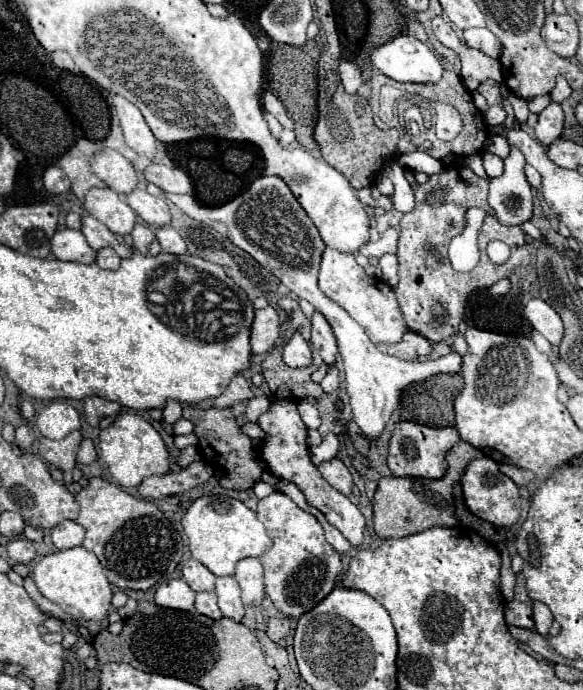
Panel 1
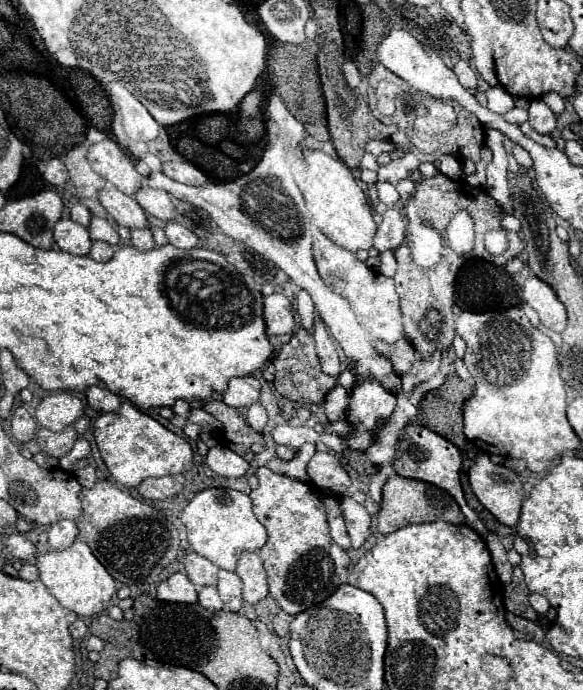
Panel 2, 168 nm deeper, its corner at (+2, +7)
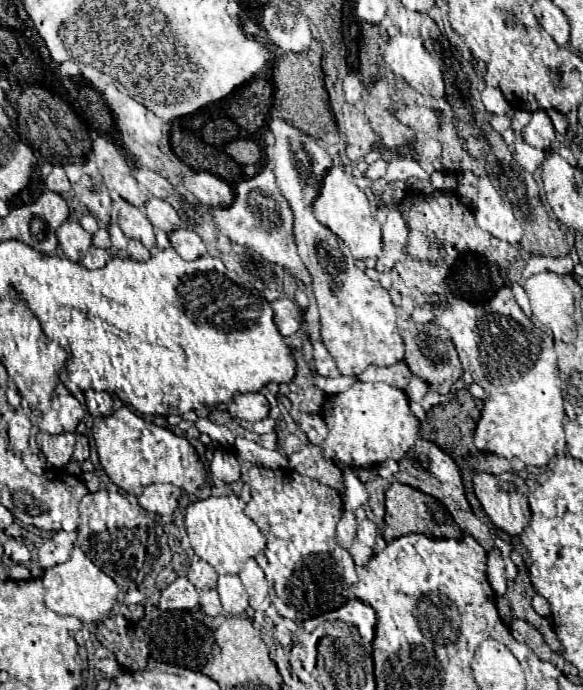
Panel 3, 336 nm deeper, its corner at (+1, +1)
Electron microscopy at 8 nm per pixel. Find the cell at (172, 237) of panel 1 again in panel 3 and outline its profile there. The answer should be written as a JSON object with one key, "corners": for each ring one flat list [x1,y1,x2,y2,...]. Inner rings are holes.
{"corners":[[180,227,180,229,172,231,170,233,170,243,176,249,176,253,186,261,192,261,192,259,206,253,206,247,202,247,202,239,190,229]]}

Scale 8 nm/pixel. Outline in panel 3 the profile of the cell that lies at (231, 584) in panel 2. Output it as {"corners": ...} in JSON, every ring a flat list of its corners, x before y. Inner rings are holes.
{"corners":[[238,575,218,577,218,593,220,593,222,609,228,615,242,615,248,611,248,595]]}

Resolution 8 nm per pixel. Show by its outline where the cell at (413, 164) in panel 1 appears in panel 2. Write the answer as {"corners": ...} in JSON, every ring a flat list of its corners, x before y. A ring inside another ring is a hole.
{"corners":[[441,155,437,161,435,161,435,167,439,169,439,173,451,177,451,179,459,179,463,177,463,171,461,171,461,163,453,157,453,155]]}

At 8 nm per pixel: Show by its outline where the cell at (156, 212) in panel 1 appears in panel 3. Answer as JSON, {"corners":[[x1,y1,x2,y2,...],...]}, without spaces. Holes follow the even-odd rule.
{"corners":[[148,199,144,209,146,209,146,217,156,229,172,233,180,225,180,217,176,209,164,199]]}

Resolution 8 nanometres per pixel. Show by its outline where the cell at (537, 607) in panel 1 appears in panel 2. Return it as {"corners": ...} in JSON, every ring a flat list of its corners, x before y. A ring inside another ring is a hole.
{"corners":[[531,593,531,607,541,615,541,619,545,619,545,613,549,611,549,601,545,595,539,595,539,593]]}

